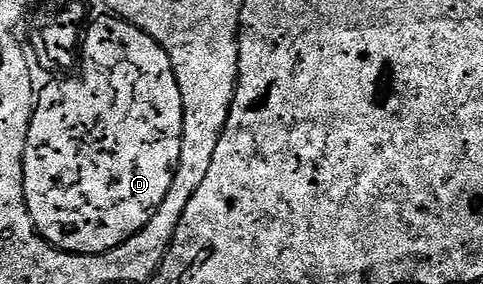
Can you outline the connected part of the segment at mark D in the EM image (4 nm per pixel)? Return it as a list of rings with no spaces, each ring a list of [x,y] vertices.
[[[102,20],[90,31],[86,44],[85,68],[81,76],[70,80],[67,84],[56,84],[46,88],[42,96],[41,107],[34,119],[34,127],[30,131],[29,152],[26,154],[26,172],[24,174],[24,198],[28,206],[28,214],[32,218],[34,228],[46,241],[61,252],[75,252],[81,256],[99,256],[101,252],[120,246],[128,238],[132,238],[156,214],[160,202],[164,202],[164,194],[172,186],[174,171],[180,158],[180,142],[182,141],[182,99],[180,86],[176,82],[176,74],[171,64],[166,64],[166,56],[146,40],[146,36],[138,36],[138,28],[124,21],[114,24],[114,20]]]

